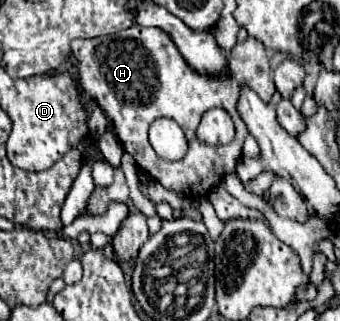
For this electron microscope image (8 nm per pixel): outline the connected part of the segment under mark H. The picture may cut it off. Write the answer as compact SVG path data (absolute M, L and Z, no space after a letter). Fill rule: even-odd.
M132 24L128 30L112 36L74 40L72 54L78 60L82 90L88 92L98 102L102 112L112 118L116 136L120 138L124 150L136 160L138 168L158 180L164 188L188 198L210 194L226 174L236 172L236 164L242 158L242 144L248 136L248 128L236 110L240 90L248 86L264 102L270 102L276 92L264 44L256 38L248 38L232 48L226 60L226 70L220 76L192 70L164 30L142 28L138 24ZM210 108L224 108L236 124L236 138L228 146L206 146L196 138L196 126L200 124L202 114ZM156 118L176 120L176 124L184 130L188 138L188 152L182 160L164 160L150 146L148 128Z

